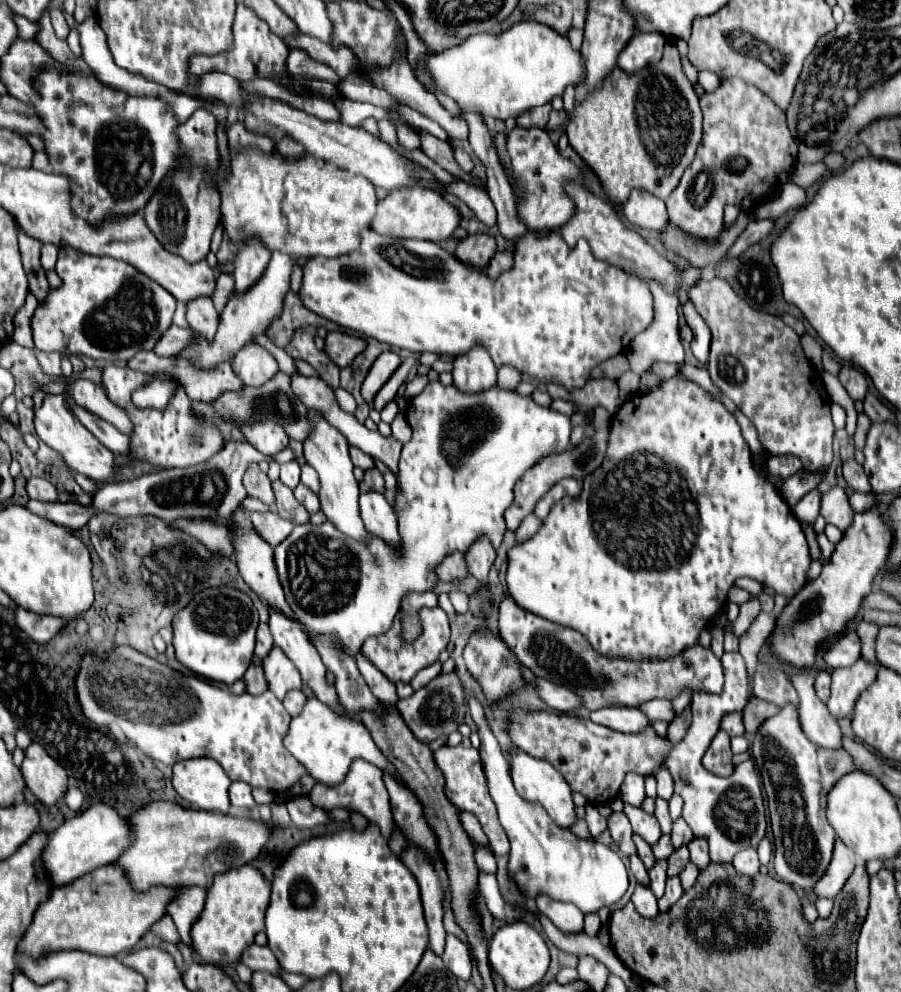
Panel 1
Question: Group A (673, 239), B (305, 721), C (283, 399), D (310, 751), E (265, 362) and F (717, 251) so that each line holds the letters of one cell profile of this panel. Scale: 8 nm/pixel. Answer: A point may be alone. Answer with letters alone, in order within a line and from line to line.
A F
B D
C
E

